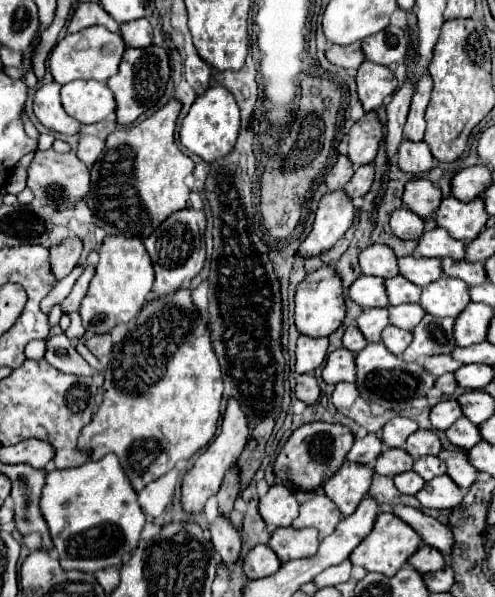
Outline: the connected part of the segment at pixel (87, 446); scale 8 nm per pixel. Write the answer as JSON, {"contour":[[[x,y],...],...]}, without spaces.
{"contour":[[[188,288],[178,290],[172,298],[158,298],[142,308],[136,320],[128,324],[122,340],[112,348],[104,378],[104,400],[94,420],[84,426],[78,446],[80,450],[90,450],[90,460],[98,460],[108,452],[116,454],[136,492],[170,472],[178,460],[188,460],[214,436],[220,418],[222,372],[210,344],[210,332],[194,310]]]}

